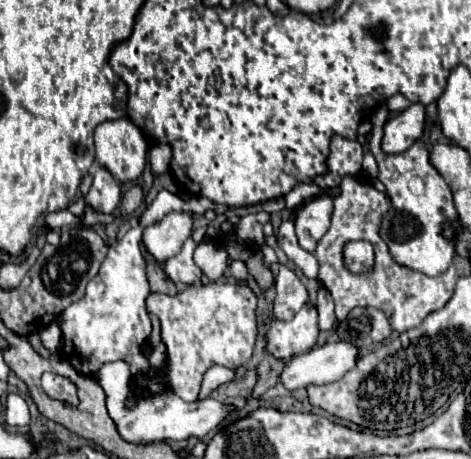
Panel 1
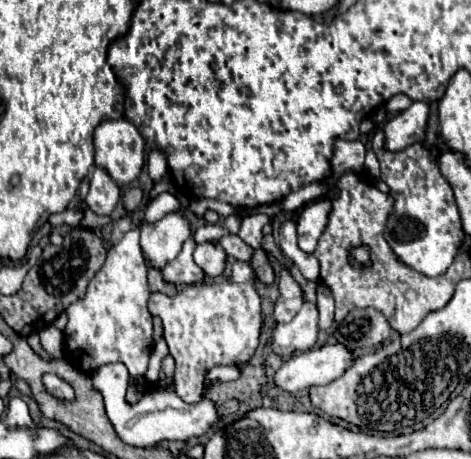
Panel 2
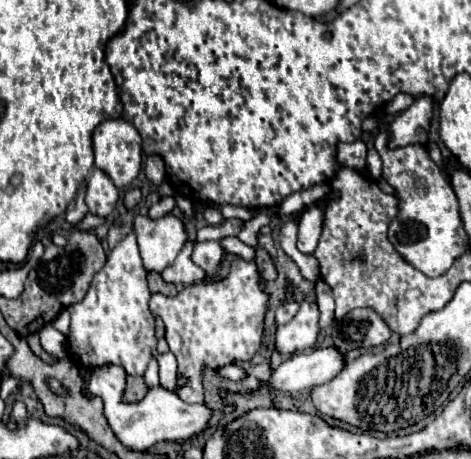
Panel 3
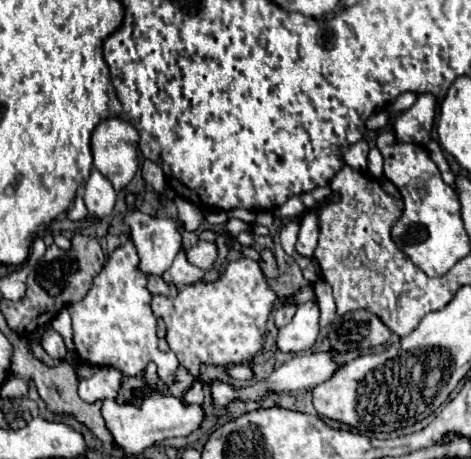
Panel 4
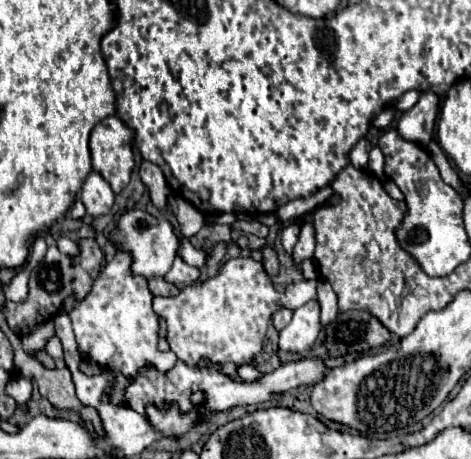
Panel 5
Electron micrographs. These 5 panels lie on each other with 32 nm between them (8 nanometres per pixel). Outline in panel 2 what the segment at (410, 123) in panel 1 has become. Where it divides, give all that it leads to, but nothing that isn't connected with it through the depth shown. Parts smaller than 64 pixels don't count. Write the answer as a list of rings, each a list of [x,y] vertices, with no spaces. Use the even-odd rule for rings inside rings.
[[[412,102],[410,108],[396,114],[396,118],[388,120],[384,126],[384,148],[388,152],[400,152],[414,142],[424,140],[428,120],[428,104],[426,102]]]

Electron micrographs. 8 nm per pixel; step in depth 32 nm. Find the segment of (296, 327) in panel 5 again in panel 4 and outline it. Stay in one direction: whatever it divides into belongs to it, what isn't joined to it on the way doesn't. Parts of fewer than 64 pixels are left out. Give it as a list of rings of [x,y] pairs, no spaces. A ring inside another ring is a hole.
[[[314,300],[300,304],[292,322],[278,330],[278,340],[276,340],[278,350],[282,352],[310,350],[318,336],[318,318],[320,312]]]

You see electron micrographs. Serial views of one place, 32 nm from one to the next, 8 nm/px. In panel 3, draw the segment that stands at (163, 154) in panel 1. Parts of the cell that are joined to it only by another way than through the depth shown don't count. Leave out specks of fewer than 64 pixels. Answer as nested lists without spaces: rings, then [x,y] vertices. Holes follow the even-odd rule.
[[[148,156],[146,158],[146,176],[154,186],[160,186],[160,182],[164,180],[166,168],[164,168],[164,160],[160,160],[160,156]]]

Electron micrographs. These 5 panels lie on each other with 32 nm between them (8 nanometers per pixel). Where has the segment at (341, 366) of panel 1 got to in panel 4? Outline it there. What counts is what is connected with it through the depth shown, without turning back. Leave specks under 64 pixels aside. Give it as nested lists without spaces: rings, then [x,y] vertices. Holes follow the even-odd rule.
[[[328,350],[328,352],[306,352],[306,354],[296,354],[294,358],[290,358],[288,362],[284,362],[280,368],[276,368],[272,372],[272,376],[268,376],[268,380],[262,380],[262,382],[256,382],[254,386],[250,388],[232,388],[228,384],[222,384],[222,382],[214,382],[212,384],[212,396],[214,396],[214,402],[220,404],[220,406],[228,406],[232,400],[258,400],[258,398],[264,398],[268,390],[272,392],[298,392],[300,388],[302,390],[312,390],[316,384],[322,384],[324,380],[332,378],[332,372],[336,372],[336,368],[340,368],[340,364],[336,362],[336,352]]]

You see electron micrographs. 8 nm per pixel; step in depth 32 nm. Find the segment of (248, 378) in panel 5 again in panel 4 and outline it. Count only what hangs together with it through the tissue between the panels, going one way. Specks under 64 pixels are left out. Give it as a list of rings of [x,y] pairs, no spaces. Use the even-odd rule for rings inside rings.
[[[242,364],[230,366],[226,372],[228,372],[228,376],[234,378],[234,380],[248,380],[248,378],[252,378],[252,370],[250,370],[248,366],[242,366]]]

